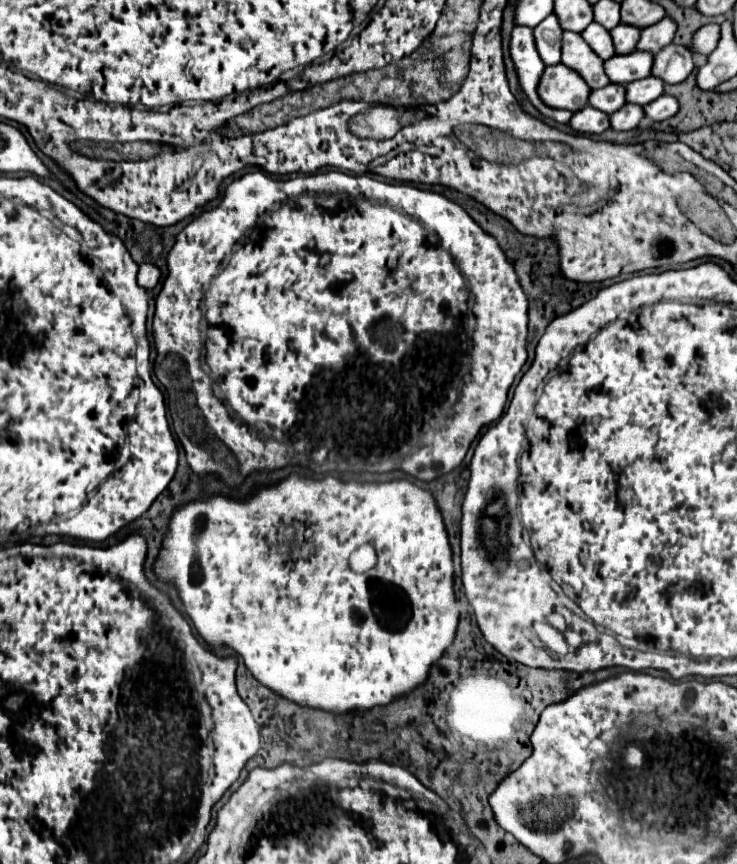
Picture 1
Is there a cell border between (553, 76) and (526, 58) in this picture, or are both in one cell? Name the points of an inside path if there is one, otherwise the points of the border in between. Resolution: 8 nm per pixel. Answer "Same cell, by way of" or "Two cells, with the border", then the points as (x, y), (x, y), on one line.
Two cells, with the border (547, 67), (544, 70), (544, 75), (541, 77), (540, 85), (538, 88), (540, 98), (542, 98), (542, 100), (552, 108), (571, 110), (573, 113)

